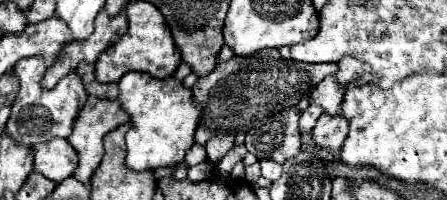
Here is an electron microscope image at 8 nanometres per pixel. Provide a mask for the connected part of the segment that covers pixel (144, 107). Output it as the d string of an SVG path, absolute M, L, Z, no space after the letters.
M127 72L121 80L119 80L119 100L123 104L123 108L129 112L131 116L131 128L125 136L127 140L127 166L131 170L155 170L159 166L175 166L179 162L183 162L187 150L193 146L193 134L197 130L199 124L199 116L201 116L201 106L193 100L193 92L189 88L183 86L181 80L177 80L175 76L171 78L153 78L149 74L141 74L141 72Z

